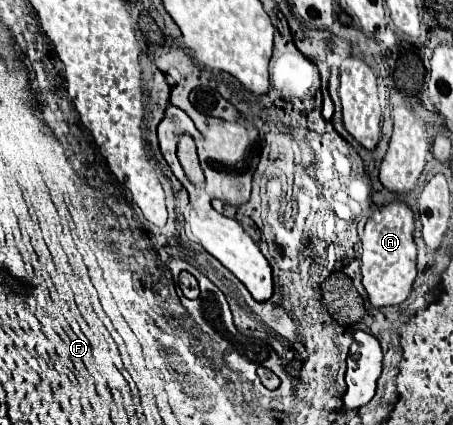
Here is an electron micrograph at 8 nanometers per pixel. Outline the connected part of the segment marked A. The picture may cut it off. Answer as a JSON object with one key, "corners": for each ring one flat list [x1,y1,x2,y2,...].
{"corners":[[391,202,379,210,373,212,373,216,365,224,365,232,361,236,361,276,363,276,363,288,367,290,369,302,375,308,401,304,411,288,413,280,417,276,415,256,417,248,413,242,413,228,415,218,407,204,403,202]]}

